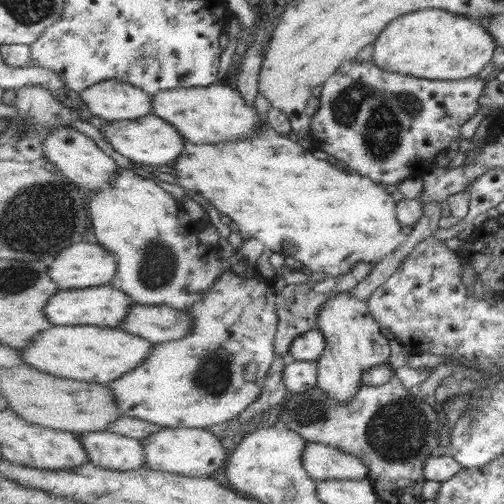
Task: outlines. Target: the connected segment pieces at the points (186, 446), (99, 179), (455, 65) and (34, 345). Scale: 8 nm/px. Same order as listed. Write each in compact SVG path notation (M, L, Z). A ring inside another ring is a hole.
M163 427L140 441L145 447L147 468L177 475L211 477L219 468L225 467L230 458L227 448L223 446L222 437L208 429Z
M74 127L63 128L63 131L56 131L47 141L42 142L42 148L47 157L55 164L58 171L63 172L71 180L77 181L88 192L99 192L111 186L111 182L117 178L117 162L107 156L89 136L77 132Z
M429 8L393 20L393 23L385 28L385 31L373 44L372 60L377 66L389 72L397 72L428 80L464 80L477 77L477 74L481 74L487 68L489 62L493 63L497 46L498 43L483 26L480 19L439 8Z
M54 325L53 328L41 331L41 334L35 336L27 347L21 349L21 355L27 364L43 372L71 380L107 385L139 368L151 356L153 348L153 341L121 327Z

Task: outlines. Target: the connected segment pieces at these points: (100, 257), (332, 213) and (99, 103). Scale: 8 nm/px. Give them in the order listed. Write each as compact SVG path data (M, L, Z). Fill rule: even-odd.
M85 242L57 255L49 265L49 275L64 289L111 285L117 279L117 264L115 253L101 244Z
M266 118L263 119L260 136L254 140L203 144L203 154L200 145L188 142L183 154L170 165L179 186L209 200L220 214L231 216L233 222L241 226L241 232L249 232L250 237L262 241L271 252L292 257L311 271L324 272L328 277L347 275L361 262L376 265L405 244L405 228L397 218L397 200L382 183L360 173L349 173L342 164L333 166L327 160L315 158L298 140L279 136L267 126Z
M109 79L80 92L88 110L107 122L137 120L153 113L153 94L123 80Z

